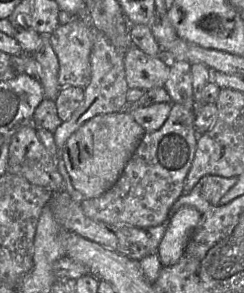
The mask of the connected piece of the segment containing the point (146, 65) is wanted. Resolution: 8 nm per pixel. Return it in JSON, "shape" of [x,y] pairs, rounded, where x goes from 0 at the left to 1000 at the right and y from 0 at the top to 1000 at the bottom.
{"shape":[[[537,154],[512,177],[504,208],[512,263],[529,300],[582,300],[602,311],[619,300],[672,297],[693,263],[697,229],[689,201],[611,191],[553,154]]]}

